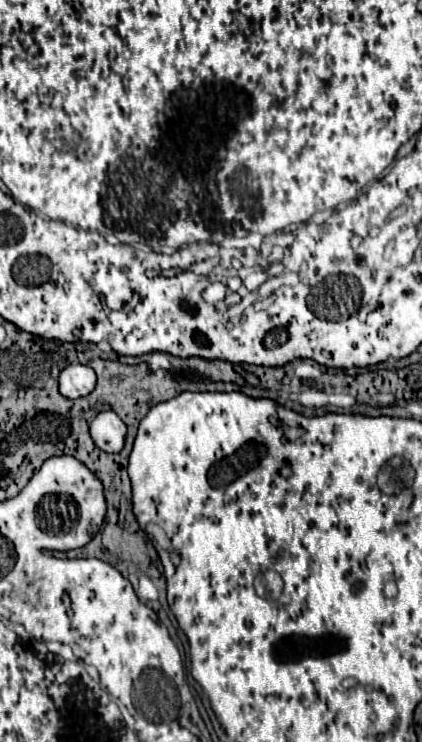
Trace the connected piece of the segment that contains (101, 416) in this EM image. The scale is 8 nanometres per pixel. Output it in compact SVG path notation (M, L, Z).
M112 410L98 413L89 431L94 444L104 452L120 452L124 448L126 424Z

